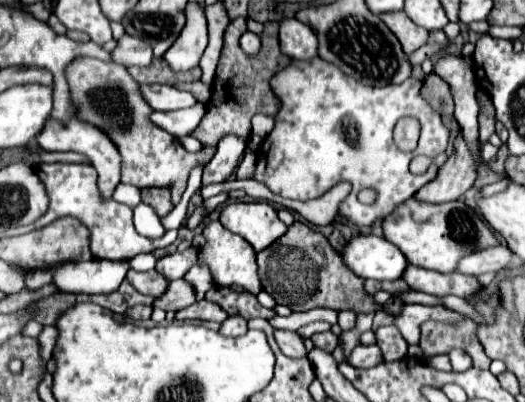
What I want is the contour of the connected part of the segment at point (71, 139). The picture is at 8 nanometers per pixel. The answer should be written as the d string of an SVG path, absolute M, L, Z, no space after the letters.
M49 118L47 126L43 126L43 130L35 136L35 140L47 152L69 152L69 150L73 150L73 152L81 152L81 154L89 156L93 162L93 168L99 174L99 190L103 192L105 198L111 198L115 186L119 184L119 176L121 176L121 154L119 154L117 146L111 142L111 138L107 138L105 132L101 132L99 128L87 124L79 118L71 118L65 124Z

